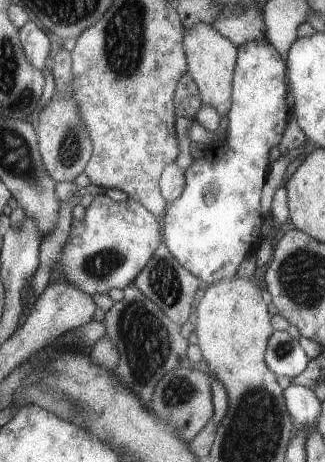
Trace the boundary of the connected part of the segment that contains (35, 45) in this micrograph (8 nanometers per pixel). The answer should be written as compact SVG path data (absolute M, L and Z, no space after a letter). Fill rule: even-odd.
M29 20L18 29L18 38L26 60L35 69L41 70L45 65L47 53L49 53L47 35Z

